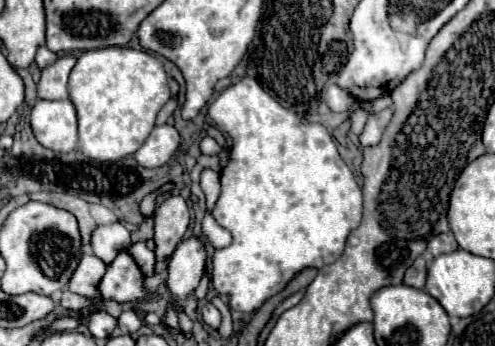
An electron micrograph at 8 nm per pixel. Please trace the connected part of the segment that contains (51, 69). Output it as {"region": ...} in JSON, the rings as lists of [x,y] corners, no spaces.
{"region":[[[61,56],[51,66],[45,66],[41,72],[41,80],[37,84],[37,94],[43,100],[61,100],[67,98],[67,76],[75,66],[73,56]]]}

